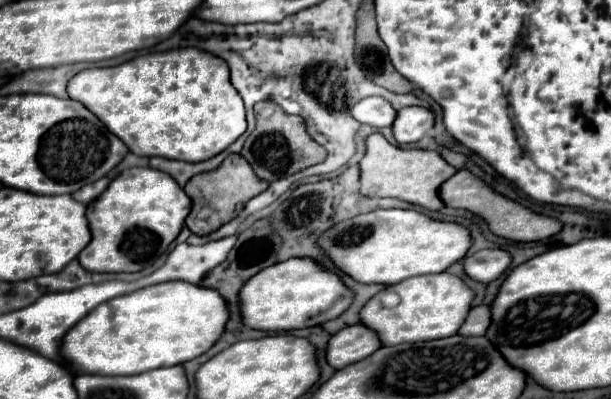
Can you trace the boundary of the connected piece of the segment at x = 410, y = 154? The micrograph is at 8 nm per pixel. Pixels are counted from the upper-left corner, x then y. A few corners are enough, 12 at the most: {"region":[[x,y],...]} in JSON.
{"region":[[381,133],[359,161],[361,193],[431,211],[457,173],[439,151],[401,149]]}

